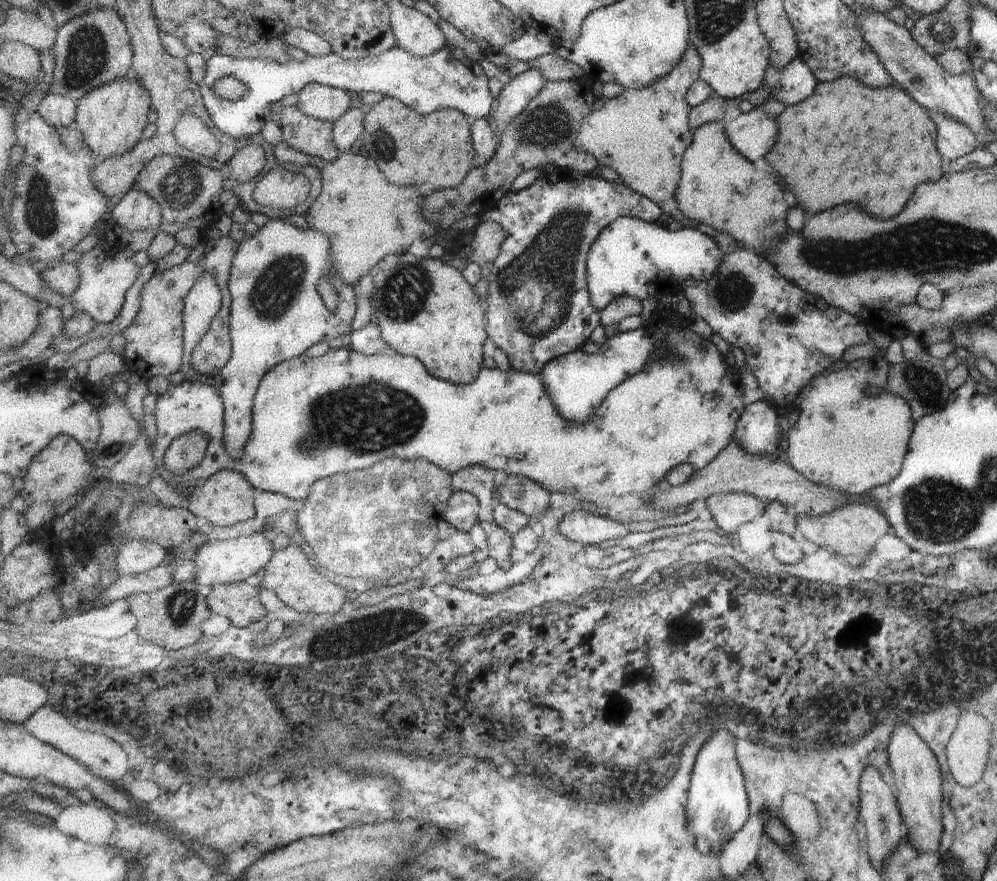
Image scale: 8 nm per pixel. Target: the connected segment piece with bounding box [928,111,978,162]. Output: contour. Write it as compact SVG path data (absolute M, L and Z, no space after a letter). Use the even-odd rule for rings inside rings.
M928 111L928 116L936 127L937 153L946 162L956 160L977 148L973 134L963 124L939 113Z

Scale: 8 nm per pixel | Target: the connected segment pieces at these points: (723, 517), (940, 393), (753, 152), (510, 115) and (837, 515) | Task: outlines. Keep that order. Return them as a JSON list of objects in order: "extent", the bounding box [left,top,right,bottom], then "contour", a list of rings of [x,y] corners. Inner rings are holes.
[{"extent":[705,493,764,538],"contour":[[[719,493],[708,496],[705,506],[717,528],[729,538],[739,524],[751,522],[762,514],[764,503],[745,493]]]},{"extent":[887,359,949,422],"contour":[[[904,359],[900,363],[888,364],[889,370],[887,372],[887,388],[889,392],[901,396],[909,408],[911,408],[911,416],[913,422],[919,420],[925,414],[931,414],[935,410],[939,410],[941,406],[945,406],[947,396],[949,396],[949,388],[945,384],[945,376],[947,371],[943,366],[934,365],[930,362],[915,361],[912,359]]]},{"extent":[723,107,778,164],"contour":[[[758,107],[747,114],[740,113],[737,119],[730,122],[723,122],[723,132],[739,154],[751,163],[759,164],[775,145],[778,136],[775,119]]]},{"extent":[494,68,547,127],"contour":[[[531,68],[515,77],[513,83],[504,88],[494,113],[500,127],[513,123],[527,109],[533,98],[539,95],[545,84],[547,81],[543,76]]]},{"extent":[796,503,889,559],"contour":[[[852,503],[835,508],[831,514],[825,516],[799,516],[796,514],[797,535],[803,536],[805,540],[814,542],[817,546],[835,552],[839,556],[857,556],[863,559],[865,554],[871,550],[871,546],[877,542],[877,538],[888,534],[889,524],[883,518],[883,514],[876,508],[860,503]]]}]

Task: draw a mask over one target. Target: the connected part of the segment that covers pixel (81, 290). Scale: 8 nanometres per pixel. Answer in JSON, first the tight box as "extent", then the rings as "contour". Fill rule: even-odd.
{"extent":[70,219,141,324],"contour":[[[114,219],[104,229],[96,230],[96,233],[97,244],[82,254],[76,263],[81,272],[81,278],[79,288],[70,297],[70,304],[77,313],[87,312],[93,321],[99,324],[113,324],[119,318],[121,308],[125,306],[125,296],[129,288],[139,278],[141,267],[135,263],[136,253],[130,246],[132,234]]]}

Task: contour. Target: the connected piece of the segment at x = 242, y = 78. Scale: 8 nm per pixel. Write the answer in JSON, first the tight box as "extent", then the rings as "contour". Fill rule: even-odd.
{"extent":[198,45,495,139],"contour":[[[396,45],[392,50],[385,52],[380,56],[369,56],[362,60],[347,60],[336,53],[329,57],[316,58],[308,56],[305,61],[297,61],[291,59],[287,63],[279,63],[270,59],[235,59],[234,57],[223,53],[216,53],[208,64],[208,70],[205,79],[198,85],[200,87],[204,106],[212,117],[215,125],[229,134],[235,139],[251,137],[261,132],[261,125],[265,120],[272,117],[272,105],[279,103],[285,96],[291,94],[299,95],[304,87],[310,83],[318,83],[339,88],[347,91],[351,95],[363,92],[377,92],[385,97],[392,97],[402,101],[408,108],[421,115],[429,115],[440,109],[454,109],[463,112],[472,120],[483,119],[490,116],[489,112],[493,110],[493,102],[495,102],[494,94],[490,90],[490,78],[484,72],[481,64],[473,62],[467,58],[467,54],[459,48],[453,46],[445,46],[441,51],[427,57],[417,57],[406,52],[405,49]],[[224,77],[232,77],[240,81],[247,89],[248,93],[237,101],[227,101],[218,98],[213,91],[215,82]]]}

